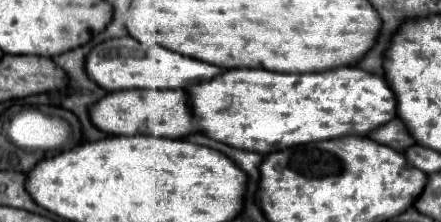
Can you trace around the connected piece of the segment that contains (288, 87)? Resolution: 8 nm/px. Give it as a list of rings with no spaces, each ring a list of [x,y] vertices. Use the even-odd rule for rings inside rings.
[[[339,67],[323,73],[301,75],[273,73],[267,69],[227,69],[211,81],[189,87],[187,93],[191,101],[191,111],[195,113],[195,123],[205,135],[225,145],[255,151],[261,155],[323,139],[327,141],[347,135],[367,137],[371,131],[397,117],[397,99],[387,79],[359,67]]]

